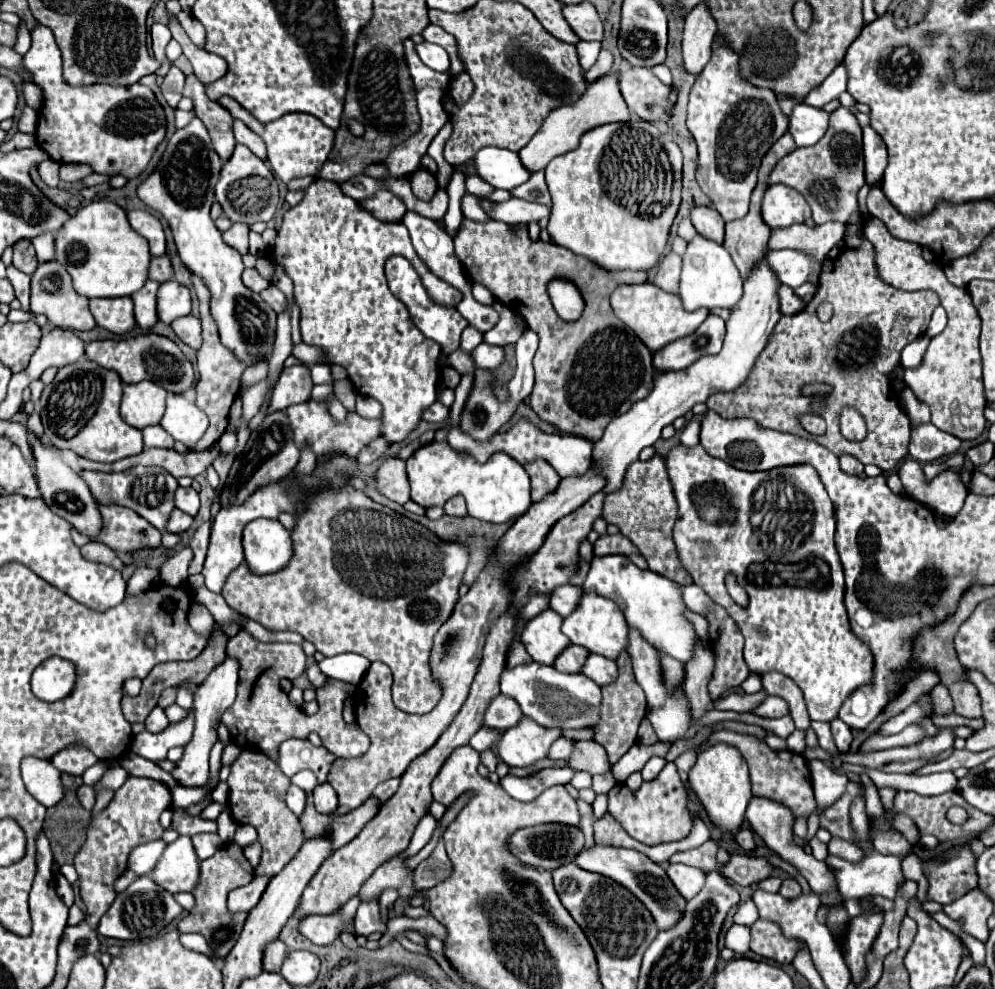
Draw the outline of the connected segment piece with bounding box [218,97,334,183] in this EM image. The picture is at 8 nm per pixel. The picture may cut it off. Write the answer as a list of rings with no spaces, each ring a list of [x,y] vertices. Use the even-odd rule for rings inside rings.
[[[220,97],[218,103],[230,111],[230,115],[234,119],[240,119],[250,131],[254,131],[256,135],[260,135],[268,147],[268,159],[270,159],[270,167],[274,171],[276,177],[280,177],[284,183],[288,183],[294,177],[306,177],[306,175],[316,175],[320,165],[324,165],[324,161],[328,159],[328,149],[332,149],[332,129],[326,127],[320,119],[314,119],[312,115],[306,113],[288,113],[284,117],[280,117],[278,121],[272,123],[258,123],[246,109],[240,109],[240,105],[236,101],[232,101],[232,97]]]

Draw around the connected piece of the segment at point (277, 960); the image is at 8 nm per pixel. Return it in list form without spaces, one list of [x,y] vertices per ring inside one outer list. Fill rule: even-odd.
[[[276,939],[276,941],[270,941],[266,947],[264,947],[264,957],[262,957],[262,969],[264,971],[278,971],[282,961],[286,957],[286,945]]]

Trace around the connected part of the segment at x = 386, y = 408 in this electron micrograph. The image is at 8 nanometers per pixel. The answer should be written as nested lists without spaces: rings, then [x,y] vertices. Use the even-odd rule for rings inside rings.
[[[314,179],[310,189],[306,189],[304,199],[286,211],[276,237],[274,255],[270,253],[270,261],[284,267],[294,281],[294,297],[300,307],[302,341],[306,345],[320,347],[328,365],[342,365],[348,371],[354,389],[362,395],[374,397],[382,405],[380,437],[384,437],[388,443],[398,443],[418,425],[422,411],[438,397],[436,389],[440,345],[436,345],[432,339],[426,339],[416,329],[405,305],[388,289],[384,277],[384,261],[390,255],[404,255],[414,265],[434,301],[452,307],[460,303],[462,293],[436,277],[426,267],[426,263],[420,261],[412,247],[408,229],[402,223],[382,223],[376,217],[370,217],[370,213],[360,209],[354,199],[346,197],[334,181]]]

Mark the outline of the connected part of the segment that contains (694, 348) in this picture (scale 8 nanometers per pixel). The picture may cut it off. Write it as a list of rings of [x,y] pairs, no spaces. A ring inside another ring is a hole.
[[[710,315],[692,335],[672,341],[654,353],[654,369],[660,373],[682,371],[702,355],[716,355],[722,349],[724,319]]]

